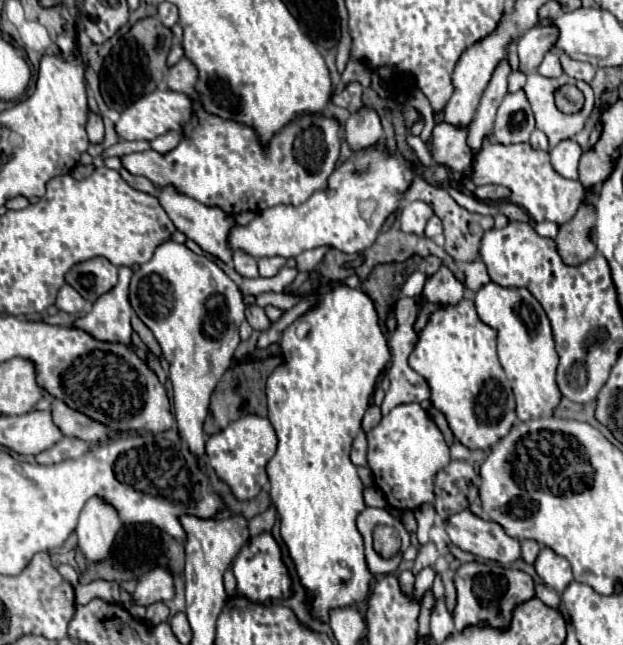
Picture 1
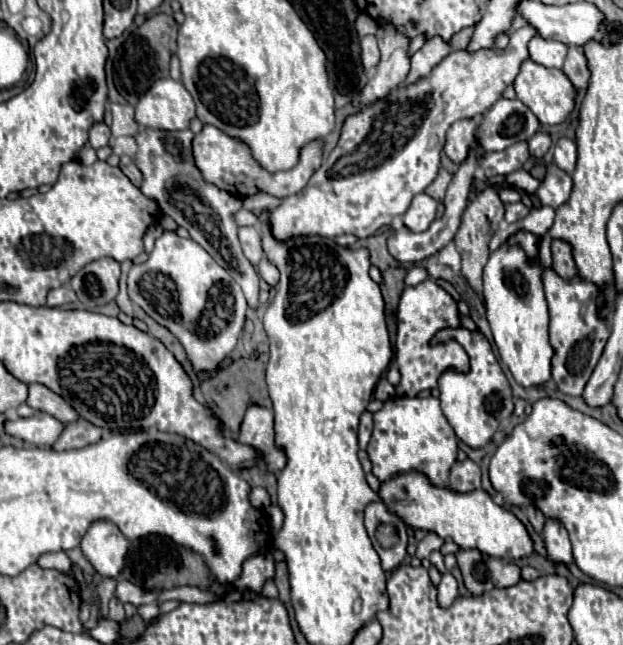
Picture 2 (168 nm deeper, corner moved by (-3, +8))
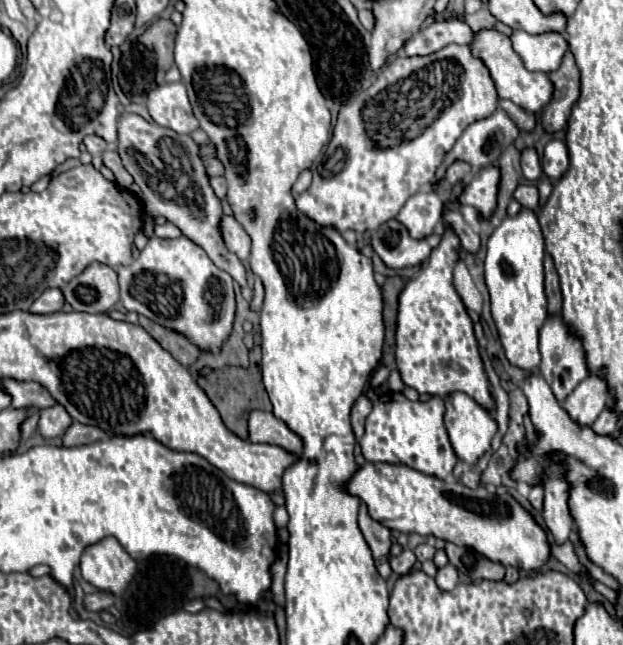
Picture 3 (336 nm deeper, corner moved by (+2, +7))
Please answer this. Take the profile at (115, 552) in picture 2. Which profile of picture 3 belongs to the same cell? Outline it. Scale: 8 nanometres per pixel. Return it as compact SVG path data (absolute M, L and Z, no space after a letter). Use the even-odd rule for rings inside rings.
M102 539L94 547L88 547L80 559L82 577L100 591L108 591L114 597L122 597L128 583L136 573L136 561L126 555L116 539Z

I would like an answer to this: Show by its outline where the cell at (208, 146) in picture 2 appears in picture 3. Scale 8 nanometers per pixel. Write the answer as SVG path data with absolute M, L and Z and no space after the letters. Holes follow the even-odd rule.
M214 145L202 147L200 153L202 153L202 161L204 161L204 167L206 167L208 175L210 175L210 177L222 175L222 163L218 163L218 157L214 155Z

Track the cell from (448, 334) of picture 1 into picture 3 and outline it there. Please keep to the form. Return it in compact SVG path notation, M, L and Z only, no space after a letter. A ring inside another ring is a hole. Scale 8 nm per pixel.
M450 393L446 397L446 415L444 415L444 425L448 431L448 439L452 443L452 449L456 453L456 457L464 463L468 463L470 467L474 467L478 463L478 459L490 449L490 441L498 429L494 417L490 411L482 409L478 403L474 403L474 399L470 399L468 395L462 393Z

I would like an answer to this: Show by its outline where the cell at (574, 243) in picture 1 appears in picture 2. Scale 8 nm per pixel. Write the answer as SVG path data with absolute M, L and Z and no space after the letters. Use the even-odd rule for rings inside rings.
M555 238L551 242L551 252L553 252L553 270L561 276L561 278L573 278L577 274L577 266L573 260L573 252L571 246L565 240Z

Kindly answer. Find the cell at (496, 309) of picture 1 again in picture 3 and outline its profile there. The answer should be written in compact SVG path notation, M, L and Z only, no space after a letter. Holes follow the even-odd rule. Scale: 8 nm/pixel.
M520 209L518 215L506 217L488 239L488 255L484 261L484 269L492 301L492 317L508 361L526 371L532 371L540 365L538 331L548 317L542 261L544 239L538 219L530 209Z

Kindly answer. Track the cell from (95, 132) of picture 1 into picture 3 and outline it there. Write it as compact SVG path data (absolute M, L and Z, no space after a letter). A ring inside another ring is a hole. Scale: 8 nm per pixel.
M88 135L88 137L84 139L84 145L86 145L88 153L92 153L92 155L96 155L96 153L104 153L104 151L108 149L106 141L100 139L100 137L96 137L96 135Z

